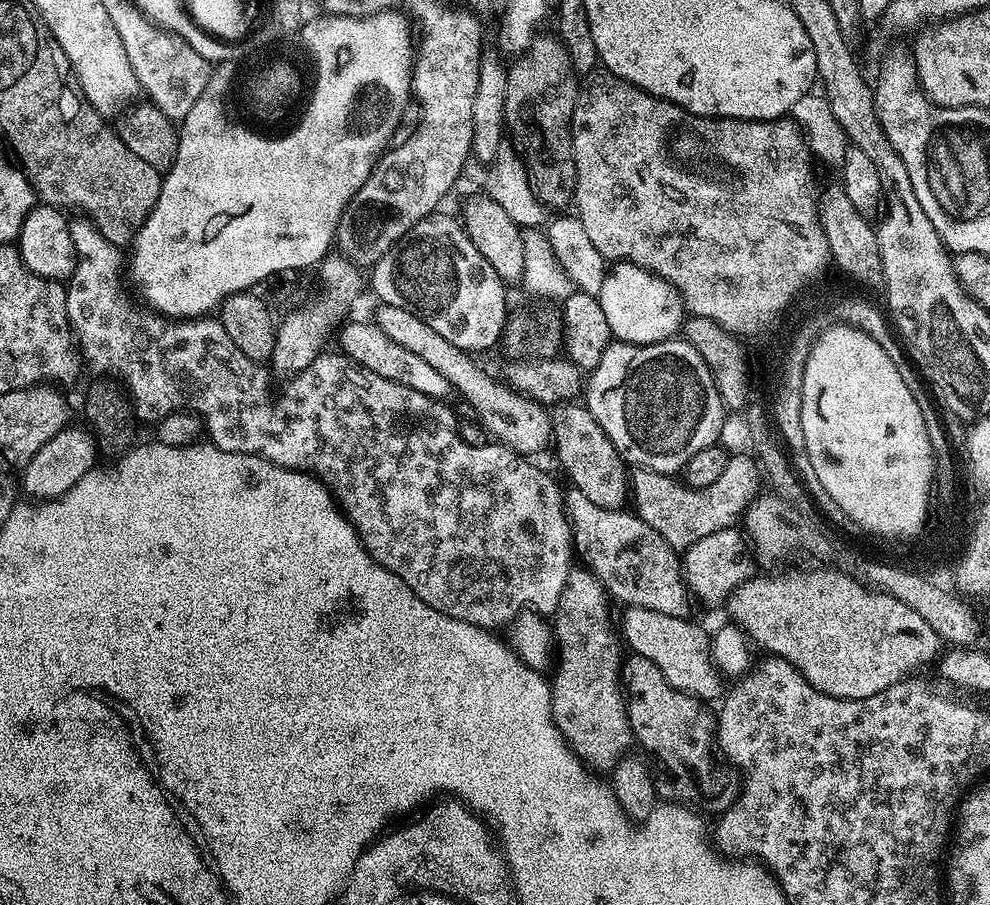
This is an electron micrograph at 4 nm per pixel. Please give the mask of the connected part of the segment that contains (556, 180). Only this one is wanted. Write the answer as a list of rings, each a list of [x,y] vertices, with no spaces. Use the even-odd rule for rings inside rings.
[[[555,35],[540,36],[508,68],[504,95],[504,123],[521,140],[523,163],[540,202],[571,205],[576,190],[572,157],[572,119],[580,101],[581,77],[570,62],[566,46]]]

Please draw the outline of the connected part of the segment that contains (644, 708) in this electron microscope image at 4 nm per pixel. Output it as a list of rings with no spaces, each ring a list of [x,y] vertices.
[[[629,655],[622,664],[622,687],[628,706],[628,721],[637,745],[641,744],[654,759],[660,760],[661,772],[654,779],[659,795],[668,802],[712,800],[724,788],[724,776],[716,772],[712,746],[717,743],[716,722],[707,703],[690,692],[672,688],[650,658]]]

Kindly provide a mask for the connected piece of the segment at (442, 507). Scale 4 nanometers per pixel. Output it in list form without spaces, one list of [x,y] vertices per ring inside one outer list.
[[[80,214],[69,219],[68,229],[70,238],[74,242],[76,251],[76,269],[66,281],[68,293],[66,294],[66,314],[72,327],[73,337],[82,353],[83,359],[88,360],[100,372],[117,372],[124,379],[123,385],[134,405],[134,415],[137,421],[152,420],[158,422],[162,417],[169,416],[171,412],[189,411],[196,413],[204,421],[206,436],[213,444],[217,444],[227,452],[241,452],[251,456],[263,456],[271,464],[277,464],[283,468],[289,468],[295,472],[307,472],[321,480],[325,488],[329,489],[341,513],[346,514],[346,519],[356,532],[361,546],[368,552],[368,556],[390,574],[402,578],[426,606],[434,606],[442,614],[450,618],[458,618],[462,622],[476,624],[479,628],[498,630],[516,619],[521,612],[529,608],[541,614],[555,613],[562,586],[566,582],[572,558],[574,559],[574,533],[566,511],[566,496],[558,485],[552,481],[548,472],[543,472],[536,464],[531,464],[527,455],[515,452],[507,446],[497,446],[489,442],[483,446],[466,446],[458,434],[456,425],[458,416],[455,416],[444,400],[436,400],[426,394],[418,394],[418,390],[410,390],[406,386],[398,386],[398,382],[390,382],[390,378],[378,378],[370,370],[349,360],[339,351],[324,350],[305,369],[291,377],[292,392],[284,392],[280,396],[280,412],[272,405],[272,384],[268,381],[269,369],[259,360],[246,358],[234,342],[230,342],[230,334],[216,318],[169,318],[151,307],[139,308],[128,297],[124,289],[124,276],[126,280],[126,256],[122,253],[121,245],[110,242],[106,234],[100,232],[100,227],[87,215]]]

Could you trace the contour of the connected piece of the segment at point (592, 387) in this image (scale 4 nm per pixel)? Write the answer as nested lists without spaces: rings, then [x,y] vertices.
[[[683,338],[663,340],[657,344],[625,344],[623,342],[613,342],[609,344],[608,349],[602,354],[598,366],[587,377],[586,396],[587,392],[588,400],[586,399],[586,407],[588,412],[594,414],[598,426],[602,426],[602,430],[606,430],[610,442],[614,442],[618,454],[629,465],[638,468],[649,468],[655,472],[662,472],[665,474],[676,474],[683,469],[686,462],[690,462],[690,458],[694,458],[694,454],[698,454],[698,450],[706,450],[706,446],[715,444],[721,439],[719,436],[720,431],[724,428],[724,415],[726,415],[726,409],[722,402],[722,398],[718,394],[716,380],[712,377],[710,366],[706,366],[702,354],[698,354],[698,350],[694,350],[694,346],[690,346],[687,340]]]

